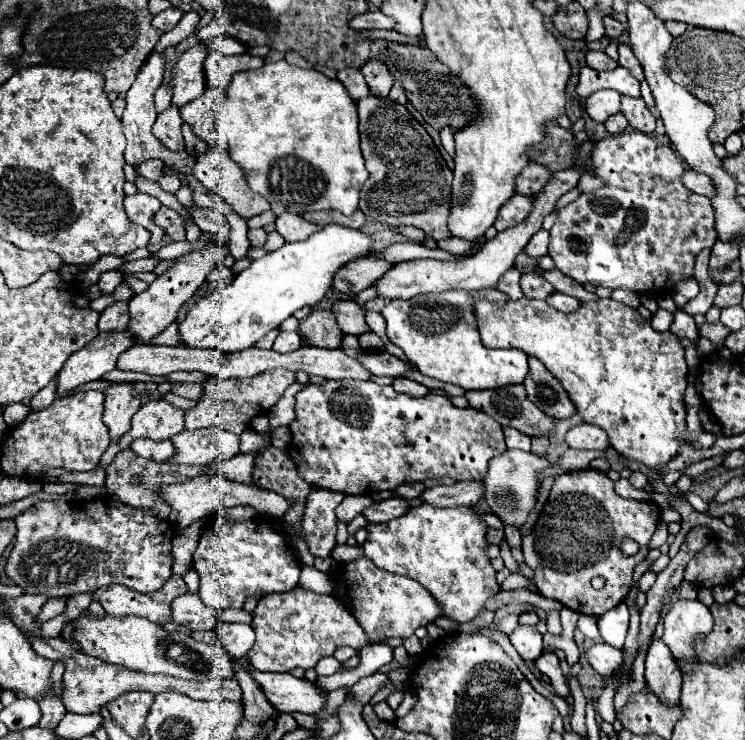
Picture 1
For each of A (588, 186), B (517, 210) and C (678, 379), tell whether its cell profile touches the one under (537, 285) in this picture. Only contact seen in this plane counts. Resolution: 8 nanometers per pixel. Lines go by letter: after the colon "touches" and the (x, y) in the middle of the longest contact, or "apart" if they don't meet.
A: apart
B: apart
C: touches (534, 298)

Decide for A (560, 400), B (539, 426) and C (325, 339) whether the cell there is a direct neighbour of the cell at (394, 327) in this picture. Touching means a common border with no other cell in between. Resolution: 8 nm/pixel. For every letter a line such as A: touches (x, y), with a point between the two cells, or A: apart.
A: touches (528, 368)
B: touches (494, 388)
C: apart

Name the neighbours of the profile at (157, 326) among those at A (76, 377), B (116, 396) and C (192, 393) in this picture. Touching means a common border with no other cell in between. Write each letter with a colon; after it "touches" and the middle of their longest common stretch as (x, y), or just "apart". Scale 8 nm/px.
A: touches (131, 336)
B: apart
C: apart

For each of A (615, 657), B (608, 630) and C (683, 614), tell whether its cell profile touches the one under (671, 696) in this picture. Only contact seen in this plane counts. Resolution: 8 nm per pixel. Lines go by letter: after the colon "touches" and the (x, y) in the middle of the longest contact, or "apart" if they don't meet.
A: apart
B: apart
C: touches (670, 650)

